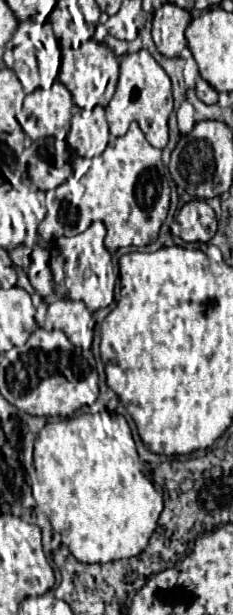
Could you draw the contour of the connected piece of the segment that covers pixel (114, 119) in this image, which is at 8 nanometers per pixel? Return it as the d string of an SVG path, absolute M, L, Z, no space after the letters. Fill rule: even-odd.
M146 49L122 55L116 93L106 107L110 135L114 137L124 135L128 131L128 125L136 121L144 131L144 135L148 137L148 143L156 149L164 149L169 141L168 120L172 113L172 103L174 101L172 101L170 79Z

